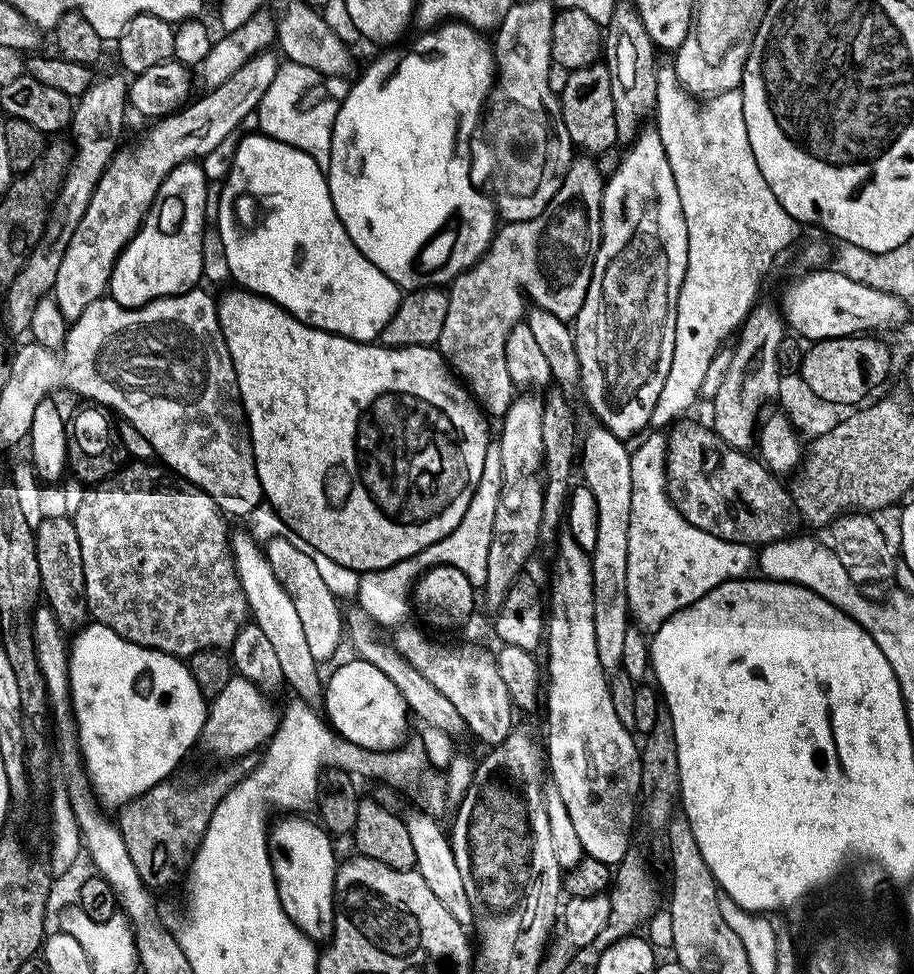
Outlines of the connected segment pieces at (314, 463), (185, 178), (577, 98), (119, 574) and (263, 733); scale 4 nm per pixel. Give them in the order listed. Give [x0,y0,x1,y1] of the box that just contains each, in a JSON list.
[[216,290,490,574],[108,160,210,308],[559,63,618,153],[74,462,250,658],[198,674,281,758]]

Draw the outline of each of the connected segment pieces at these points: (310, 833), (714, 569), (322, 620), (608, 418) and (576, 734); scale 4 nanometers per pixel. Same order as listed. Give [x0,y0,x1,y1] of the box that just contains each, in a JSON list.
[[266,814,338,942],[627,430,756,632],[264,534,336,664],[574,126,688,438],[546,534,641,866]]

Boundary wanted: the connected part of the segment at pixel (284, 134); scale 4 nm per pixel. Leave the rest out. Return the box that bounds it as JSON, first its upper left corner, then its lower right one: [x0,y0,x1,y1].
[254,62,350,169]

